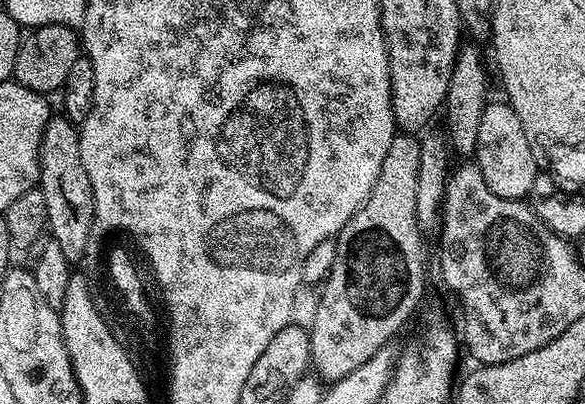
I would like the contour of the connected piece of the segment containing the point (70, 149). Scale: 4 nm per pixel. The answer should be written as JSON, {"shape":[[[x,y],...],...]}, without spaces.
{"shape":[[[53,115],[48,119],[47,126],[41,139],[39,148],[39,180],[37,187],[44,193],[44,205],[47,212],[46,224],[49,226],[50,240],[56,241],[65,251],[65,259],[79,263],[87,244],[93,238],[95,228],[95,208],[93,207],[93,187],[89,187],[89,174],[85,172],[85,163],[81,163],[81,143],[79,142],[79,129],[76,122],[68,117]]]}

